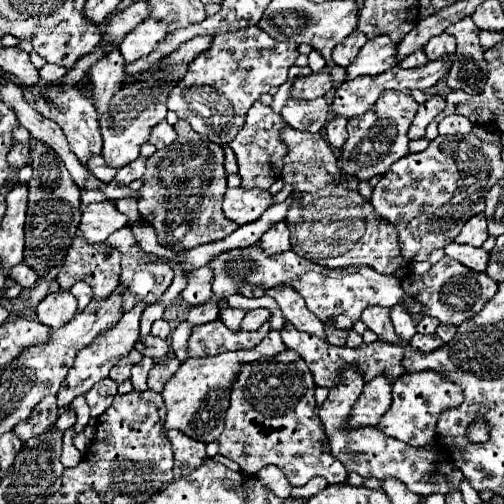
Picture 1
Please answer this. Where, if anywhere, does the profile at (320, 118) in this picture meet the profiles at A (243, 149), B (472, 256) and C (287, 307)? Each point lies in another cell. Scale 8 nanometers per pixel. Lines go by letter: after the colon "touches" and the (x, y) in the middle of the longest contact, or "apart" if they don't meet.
A: touches (282, 118)
B: apart
C: apart

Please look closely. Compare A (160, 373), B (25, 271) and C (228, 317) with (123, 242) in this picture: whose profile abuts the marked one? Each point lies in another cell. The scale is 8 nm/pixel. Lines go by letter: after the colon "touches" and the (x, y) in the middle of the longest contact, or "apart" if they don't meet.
A: apart
B: apart
C: apart

